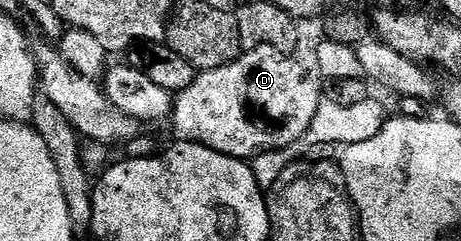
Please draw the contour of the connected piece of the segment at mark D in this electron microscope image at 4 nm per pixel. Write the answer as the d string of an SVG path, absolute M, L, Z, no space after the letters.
M272 46L249 50L222 68L197 73L194 84L175 95L170 115L172 130L177 134L177 139L196 142L219 154L241 160L251 160L258 152L281 150L283 146L297 142L307 132L318 112L322 101L322 86L313 78L302 63L295 62L283 50L275 50Z

